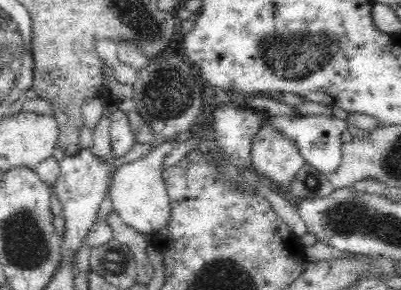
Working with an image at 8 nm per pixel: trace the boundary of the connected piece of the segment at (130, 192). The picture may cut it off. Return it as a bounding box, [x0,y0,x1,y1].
[107,145,172,234]

